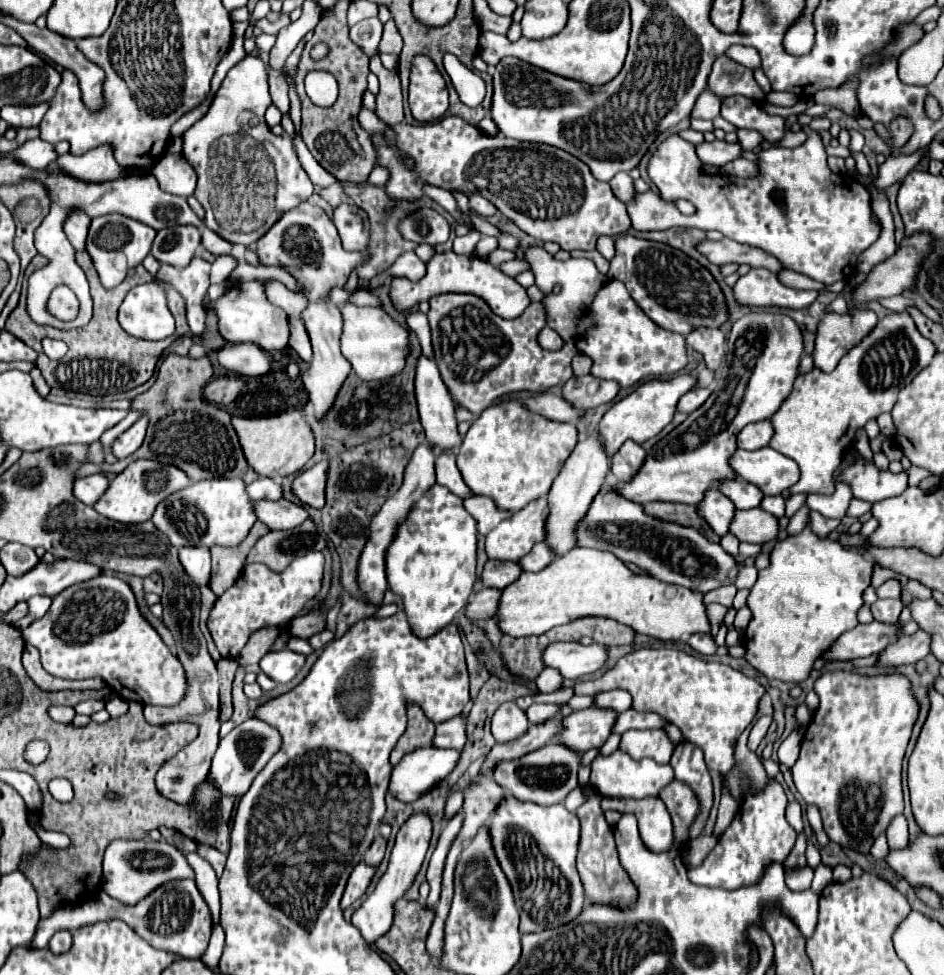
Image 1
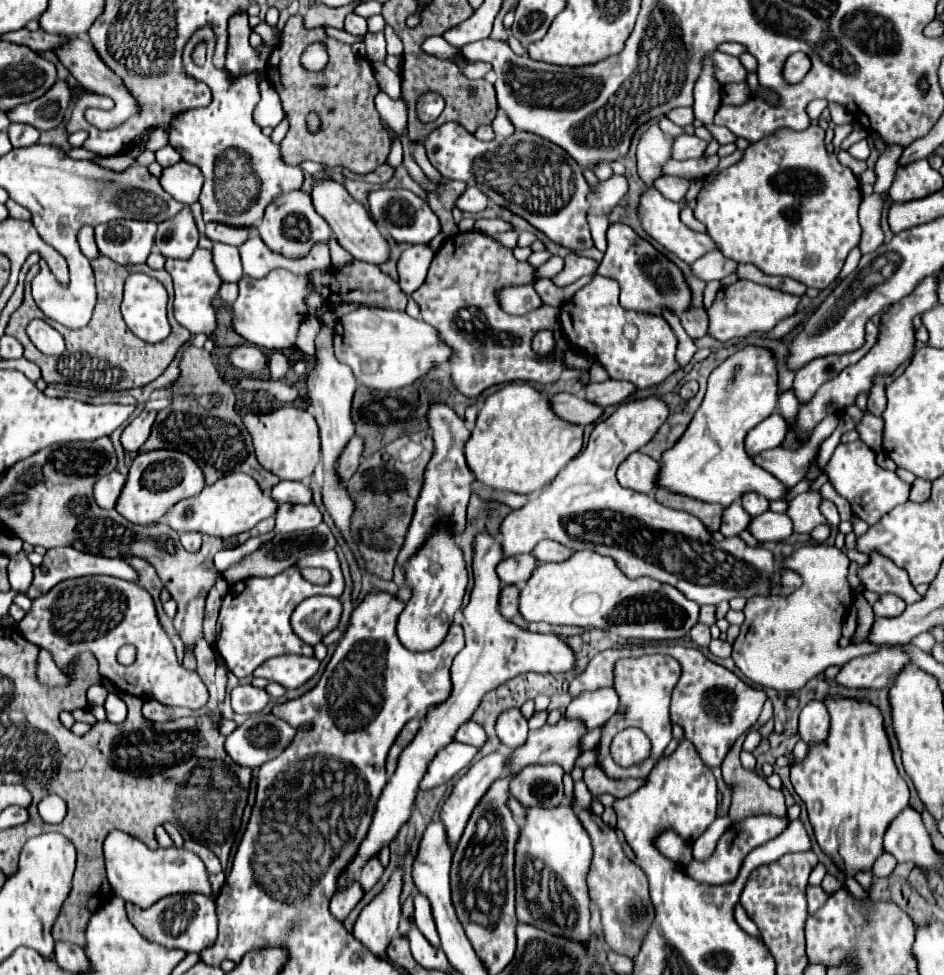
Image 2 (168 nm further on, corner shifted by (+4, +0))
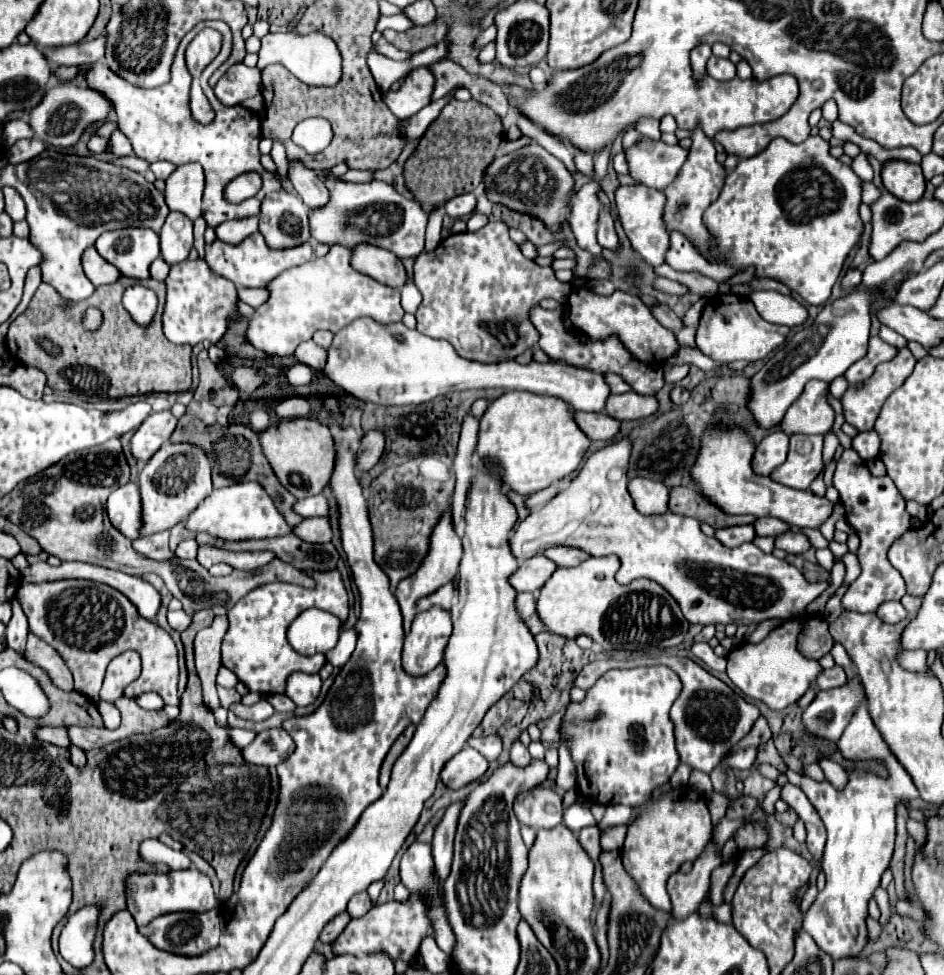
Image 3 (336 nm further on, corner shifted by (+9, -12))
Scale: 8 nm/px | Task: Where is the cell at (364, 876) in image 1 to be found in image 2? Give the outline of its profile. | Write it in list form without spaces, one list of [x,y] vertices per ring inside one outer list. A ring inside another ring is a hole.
[[[357,879],[357,881],[353,881],[353,885],[345,885],[345,889],[341,889],[341,893],[333,895],[329,909],[339,921],[343,921],[349,915],[349,911],[361,901],[361,897],[363,897],[363,889]]]

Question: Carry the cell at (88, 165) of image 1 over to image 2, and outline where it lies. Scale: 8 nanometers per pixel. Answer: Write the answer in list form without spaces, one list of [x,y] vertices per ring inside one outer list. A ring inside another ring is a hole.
[[[129,153],[123,155],[113,155],[113,157],[95,157],[91,161],[97,161],[97,165],[101,165],[103,169],[113,169],[113,171],[125,171],[129,169],[129,165],[135,163],[135,159]]]

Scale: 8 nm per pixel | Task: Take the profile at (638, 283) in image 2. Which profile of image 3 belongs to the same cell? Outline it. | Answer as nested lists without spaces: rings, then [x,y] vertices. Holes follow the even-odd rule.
[[[608,209],[602,211],[598,219],[598,243],[606,249],[616,249],[618,247],[618,235],[614,231],[614,219],[610,217]]]

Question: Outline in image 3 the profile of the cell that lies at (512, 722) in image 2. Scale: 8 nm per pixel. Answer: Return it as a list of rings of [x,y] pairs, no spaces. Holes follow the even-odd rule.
[[[516,741],[510,749],[510,761],[518,767],[524,767],[524,765],[528,765],[528,761],[532,761],[532,757],[530,757],[528,749],[520,741]]]

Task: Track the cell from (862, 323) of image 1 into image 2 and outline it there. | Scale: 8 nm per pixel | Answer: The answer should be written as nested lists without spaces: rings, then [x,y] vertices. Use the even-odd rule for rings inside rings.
[[[869,321],[865,327],[865,345],[853,353],[843,353],[841,357],[837,355],[829,355],[829,357],[817,357],[817,361],[809,361],[809,365],[805,365],[805,369],[799,369],[795,375],[795,395],[801,403],[807,403],[813,393],[829,379],[837,377],[841,373],[841,369],[845,369],[851,363],[857,363],[877,341],[877,333],[879,329]]]

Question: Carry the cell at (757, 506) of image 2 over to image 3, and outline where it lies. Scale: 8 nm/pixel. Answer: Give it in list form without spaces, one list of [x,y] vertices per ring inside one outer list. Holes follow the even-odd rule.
[[[762,517],[754,523],[756,527],[756,533],[758,535],[768,535],[768,537],[778,537],[780,533],[786,533],[790,531],[790,525],[780,521],[780,519],[772,519],[772,517]]]

